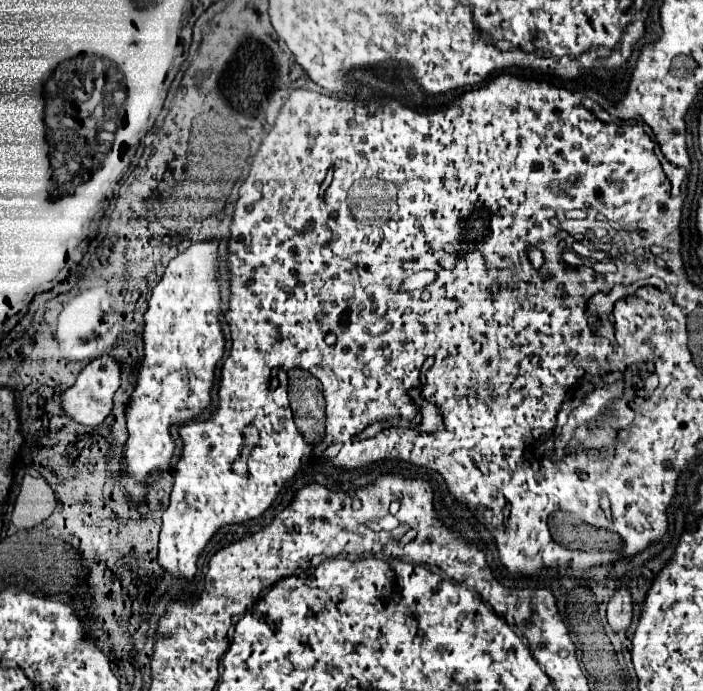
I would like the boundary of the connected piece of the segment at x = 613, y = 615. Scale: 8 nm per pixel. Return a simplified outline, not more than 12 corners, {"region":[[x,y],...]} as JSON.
{"region":[[619,587],[607,605],[613,631],[625,633],[631,623],[631,593]]}

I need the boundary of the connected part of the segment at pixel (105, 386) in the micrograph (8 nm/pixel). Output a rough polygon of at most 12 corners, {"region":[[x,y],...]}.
{"region":[[93,359],[63,393],[65,413],[95,427],[113,409],[121,361]]}

